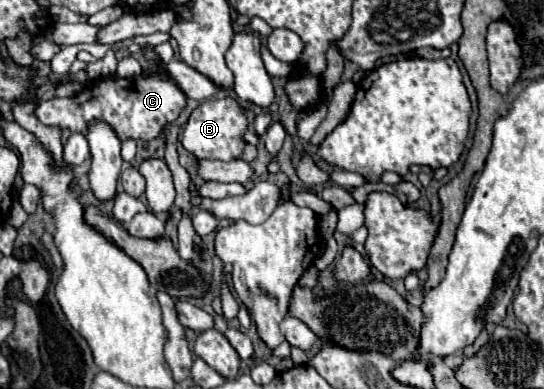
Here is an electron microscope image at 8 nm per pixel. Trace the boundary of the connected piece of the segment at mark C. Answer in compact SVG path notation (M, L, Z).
M158 58L154 66L148 68L148 74L136 78L108 78L100 82L86 82L84 88L70 98L52 98L36 106L34 114L46 126L56 126L60 130L68 128L70 132L86 134L90 122L102 120L116 130L116 136L124 140L154 140L158 138L168 124L172 124L186 106L186 94L164 74L162 60Z

